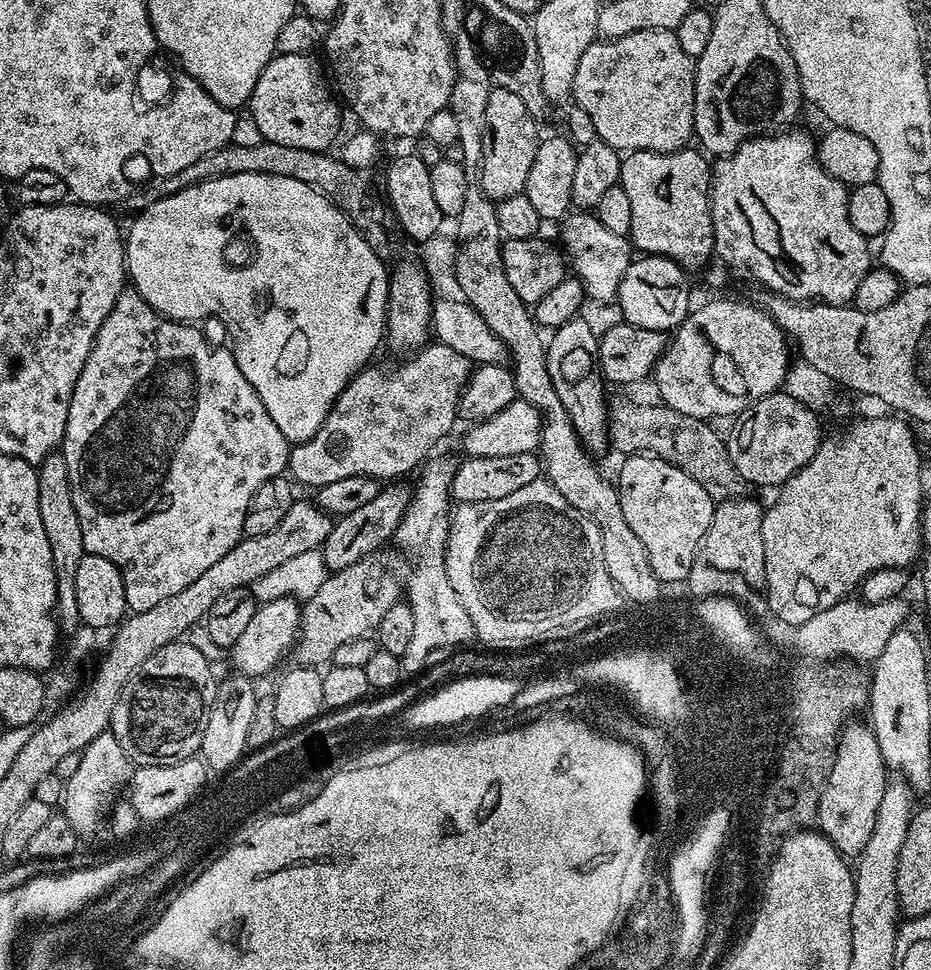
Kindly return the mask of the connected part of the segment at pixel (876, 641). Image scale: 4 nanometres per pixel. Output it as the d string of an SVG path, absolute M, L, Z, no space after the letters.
M845 598L839 600L830 610L822 610L822 614L814 614L810 622L800 625L800 648L804 649L805 661L832 660L835 656L845 656L848 662L874 662L878 654L886 646L890 634L905 627L908 608L903 599L887 600L886 602L864 603L860 598Z

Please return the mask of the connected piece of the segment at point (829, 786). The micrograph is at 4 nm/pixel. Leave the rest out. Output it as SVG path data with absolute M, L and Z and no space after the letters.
M867 723L847 725L826 782L819 789L815 823L846 858L859 858L874 834L874 818L890 779L890 769L878 750L878 738Z

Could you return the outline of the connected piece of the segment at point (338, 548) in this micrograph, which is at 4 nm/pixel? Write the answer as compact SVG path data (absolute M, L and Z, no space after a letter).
M392 482L381 487L379 494L371 502L366 502L366 506L361 506L358 510L339 517L333 523L330 534L322 545L329 569L337 572L346 566L354 566L354 562L366 558L366 554L381 551L387 545L384 543L395 537L398 526L408 509L408 503L411 501L412 488L404 485L404 482Z

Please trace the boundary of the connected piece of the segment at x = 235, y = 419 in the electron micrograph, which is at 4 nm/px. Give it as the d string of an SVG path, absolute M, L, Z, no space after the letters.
M134 290L121 292L118 302L114 302L114 310L102 322L96 335L96 343L92 345L86 358L86 366L82 366L82 374L74 386L74 394L70 400L70 414L66 418L64 443L62 451L66 458L66 466L70 469L70 490L74 494L74 510L78 510L78 522L82 522L82 542L85 553L93 556L105 556L122 574L122 586L126 590L127 611L135 614L154 610L158 602L166 602L174 598L181 590L186 590L190 582L218 558L223 558L244 536L244 519L246 510L258 494L258 490L268 480L281 475L288 467L290 445L287 438L274 426L274 418L266 414L266 406L262 406L262 398L246 382L246 374L238 366L235 356L227 347L215 348L192 322L170 320L161 312L156 312Z

